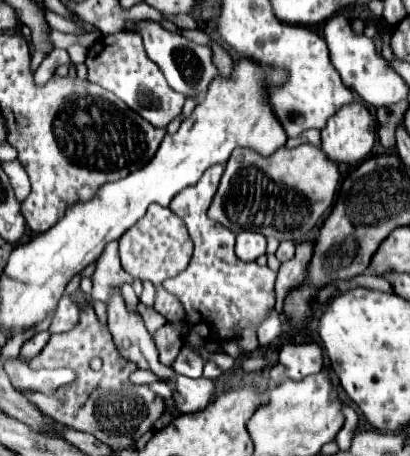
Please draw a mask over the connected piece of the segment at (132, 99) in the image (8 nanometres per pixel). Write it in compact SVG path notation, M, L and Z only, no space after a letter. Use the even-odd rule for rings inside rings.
M121 31L115 35L99 37L89 47L85 65L87 65L87 79L91 83L97 83L103 89L115 93L121 101L127 103L127 107L131 107L135 113L139 113L157 129L165 129L181 113L185 99L167 85L159 67L147 57L139 33Z

